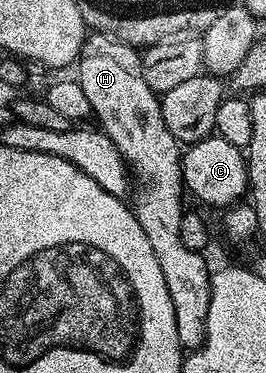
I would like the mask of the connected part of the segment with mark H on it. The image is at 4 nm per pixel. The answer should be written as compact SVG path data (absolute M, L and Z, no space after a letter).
M90 32L75 62L75 79L83 87L83 95L93 108L96 124L108 135L111 143L125 156L135 178L137 205L135 212L143 235L151 242L151 251L159 259L167 291L175 307L175 327L179 331L182 350L198 349L205 338L207 307L211 303L211 268L205 262L204 252L187 247L181 234L181 158L183 145L167 131L163 119L161 98L147 87L141 70L141 53L127 43L106 33Z

